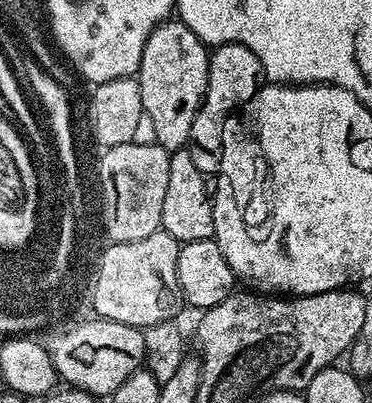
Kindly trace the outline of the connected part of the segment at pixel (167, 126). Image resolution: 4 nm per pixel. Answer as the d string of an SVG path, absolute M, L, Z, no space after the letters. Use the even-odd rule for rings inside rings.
M181 19L163 21L144 43L144 55L136 74L142 112L148 125L154 128L153 140L167 151L183 148L191 140L192 123L208 87L210 56L204 42Z

